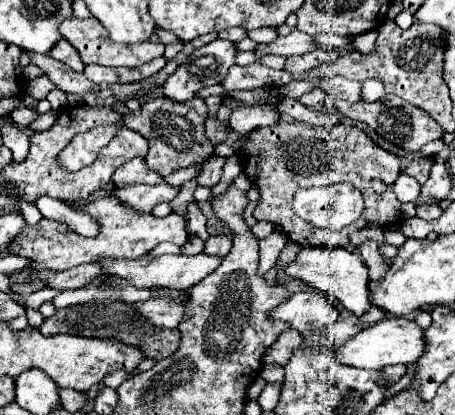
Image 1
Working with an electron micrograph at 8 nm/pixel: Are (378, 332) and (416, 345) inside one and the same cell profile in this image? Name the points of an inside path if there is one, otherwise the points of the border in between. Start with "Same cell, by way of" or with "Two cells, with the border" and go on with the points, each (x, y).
Same cell, by way of (389, 342)

